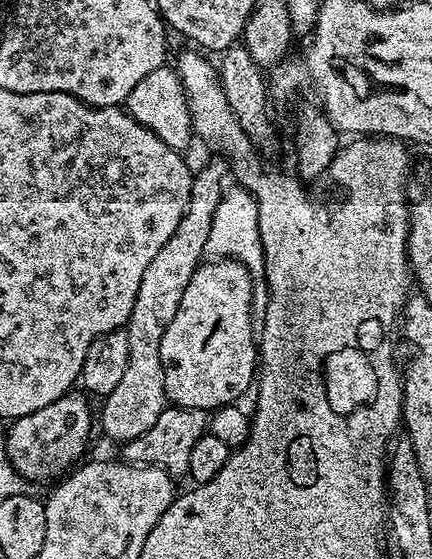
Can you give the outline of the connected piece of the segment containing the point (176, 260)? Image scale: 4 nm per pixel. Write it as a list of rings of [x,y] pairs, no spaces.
[[[218,161],[193,174],[190,202],[186,214],[182,216],[180,227],[176,227],[168,243],[164,243],[160,251],[156,251],[156,259],[148,263],[140,279],[140,291],[136,291],[130,320],[124,326],[128,339],[128,367],[124,367],[120,383],[116,383],[112,392],[105,394],[103,401],[106,402],[102,405],[102,429],[117,443],[125,443],[144,435],[144,431],[148,431],[148,427],[152,427],[152,423],[160,419],[163,409],[167,408],[168,390],[164,387],[162,377],[162,336],[180,307],[180,299],[192,275],[203,264],[202,253],[207,252],[212,219],[216,207],[222,202],[222,180],[226,177],[226,169],[221,165],[223,162]]]

